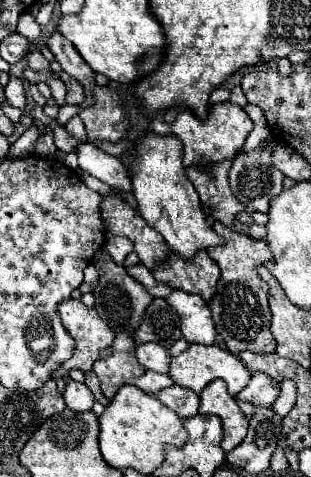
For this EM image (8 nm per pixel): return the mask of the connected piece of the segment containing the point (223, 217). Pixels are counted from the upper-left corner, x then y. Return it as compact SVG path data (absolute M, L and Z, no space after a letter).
M223 161L223 165L209 165L207 169L187 169L189 181L195 185L201 203L211 209L211 217L231 229L235 229L235 215L245 209L239 203L227 183L227 173L231 169L231 161Z

